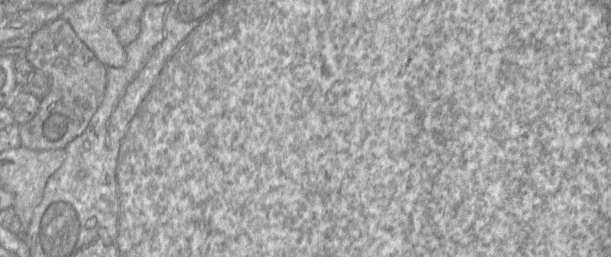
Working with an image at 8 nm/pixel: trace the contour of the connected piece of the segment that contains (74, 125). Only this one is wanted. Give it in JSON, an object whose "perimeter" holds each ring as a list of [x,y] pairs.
{"perimeter":[[[64,18],[46,24],[30,39],[25,57],[35,69],[48,76],[50,91],[41,99],[35,117],[20,125],[21,146],[33,150],[65,149],[67,144],[84,133],[101,105],[107,83],[107,67],[79,39]]]}

